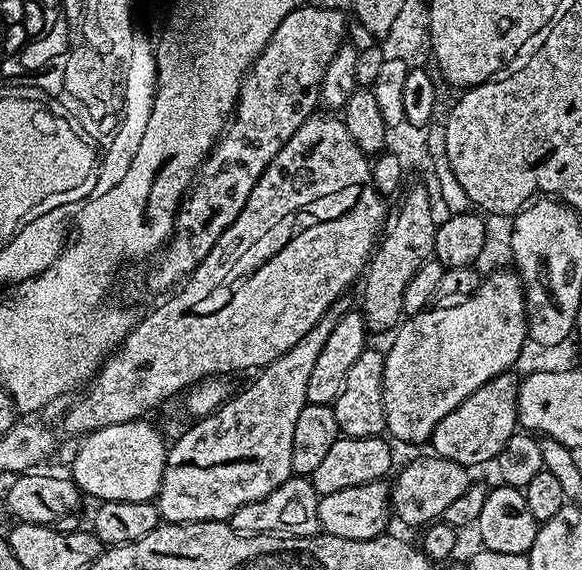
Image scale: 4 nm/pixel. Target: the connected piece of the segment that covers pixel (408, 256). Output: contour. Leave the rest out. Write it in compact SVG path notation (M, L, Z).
M423 186L406 187L402 195L403 207L395 218L395 223L386 227L381 241L371 255L370 263L362 279L363 307L361 313L367 322L368 331L375 330L394 331L400 325L404 317L403 301L405 300L405 288L409 280L413 280L413 272L421 268L432 257L434 252L434 236L436 226L433 222L433 194L430 189Z

